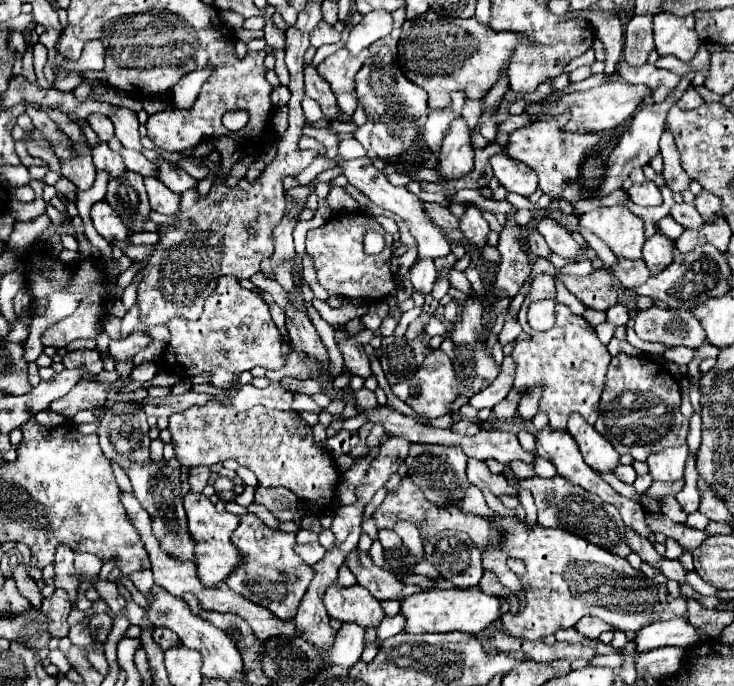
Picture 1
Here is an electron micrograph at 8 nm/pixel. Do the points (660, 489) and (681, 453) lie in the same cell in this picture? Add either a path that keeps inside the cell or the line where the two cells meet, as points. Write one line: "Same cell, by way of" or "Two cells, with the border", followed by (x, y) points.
Two cells, with the border (654, 480), (670, 482), (683, 480)

